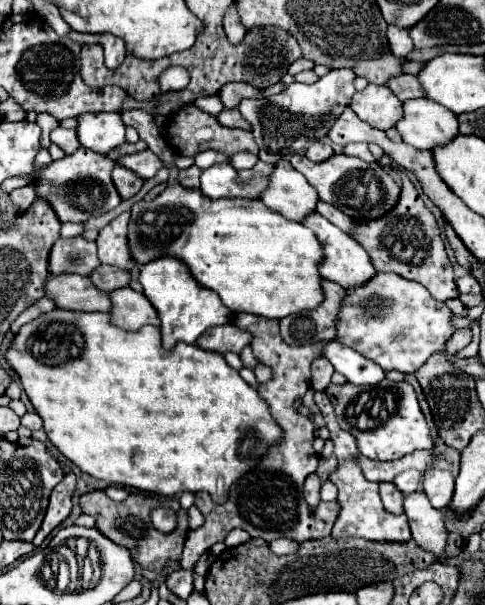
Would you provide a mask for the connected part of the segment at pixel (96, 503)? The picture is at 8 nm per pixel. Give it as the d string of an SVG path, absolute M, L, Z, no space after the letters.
M96 490L96 492L84 494L80 498L80 506L82 506L82 512L84 514L90 514L90 516L96 518L96 528L104 536L108 536L112 542L128 548L130 554L132 554L132 560L138 562L142 568L162 574L162 570L164 570L164 566L168 562L178 562L180 560L182 548L184 548L184 540L186 540L186 534L188 534L188 514L186 514L186 510L178 508L178 504L174 504L178 526L170 534L164 534L164 532L160 532L160 530L154 528L154 524L150 520L150 512L158 504L150 496L138 494L138 492L132 492L128 496L128 500L124 500L124 502L118 504L118 502L112 502L106 496L106 492Z

